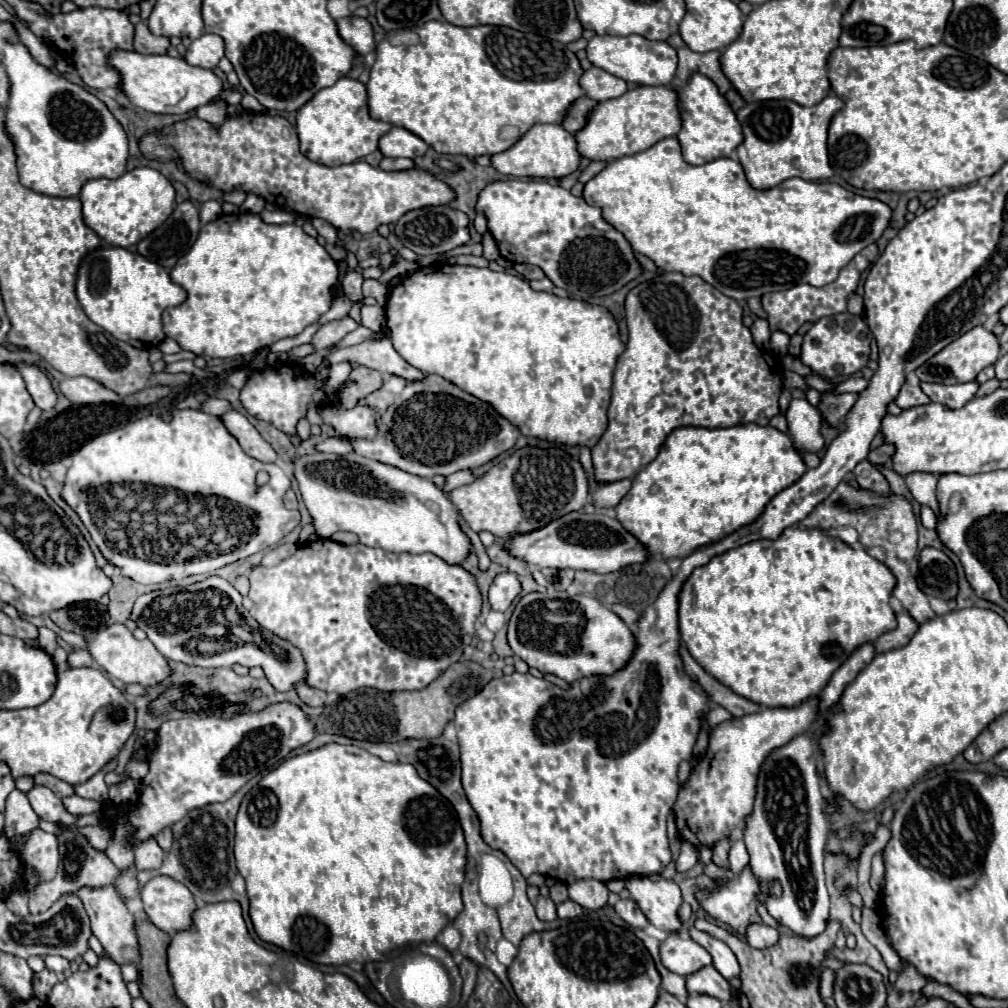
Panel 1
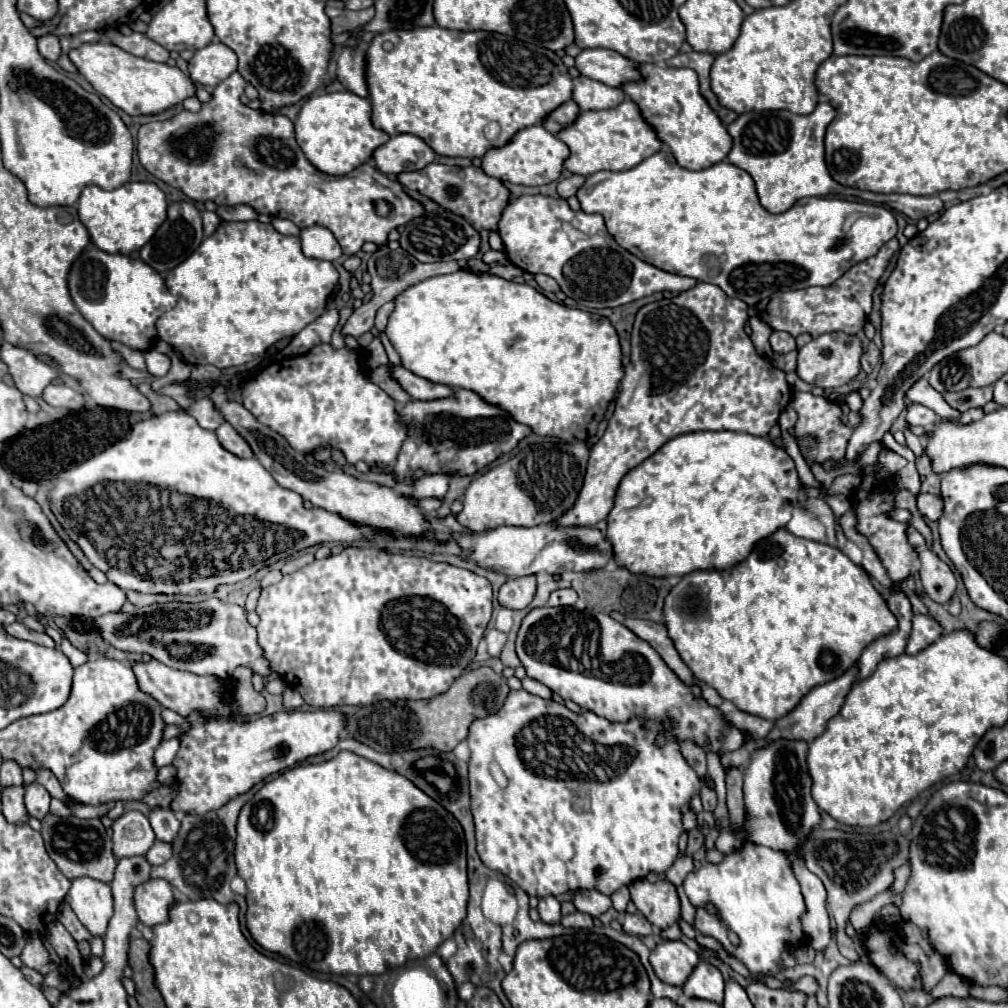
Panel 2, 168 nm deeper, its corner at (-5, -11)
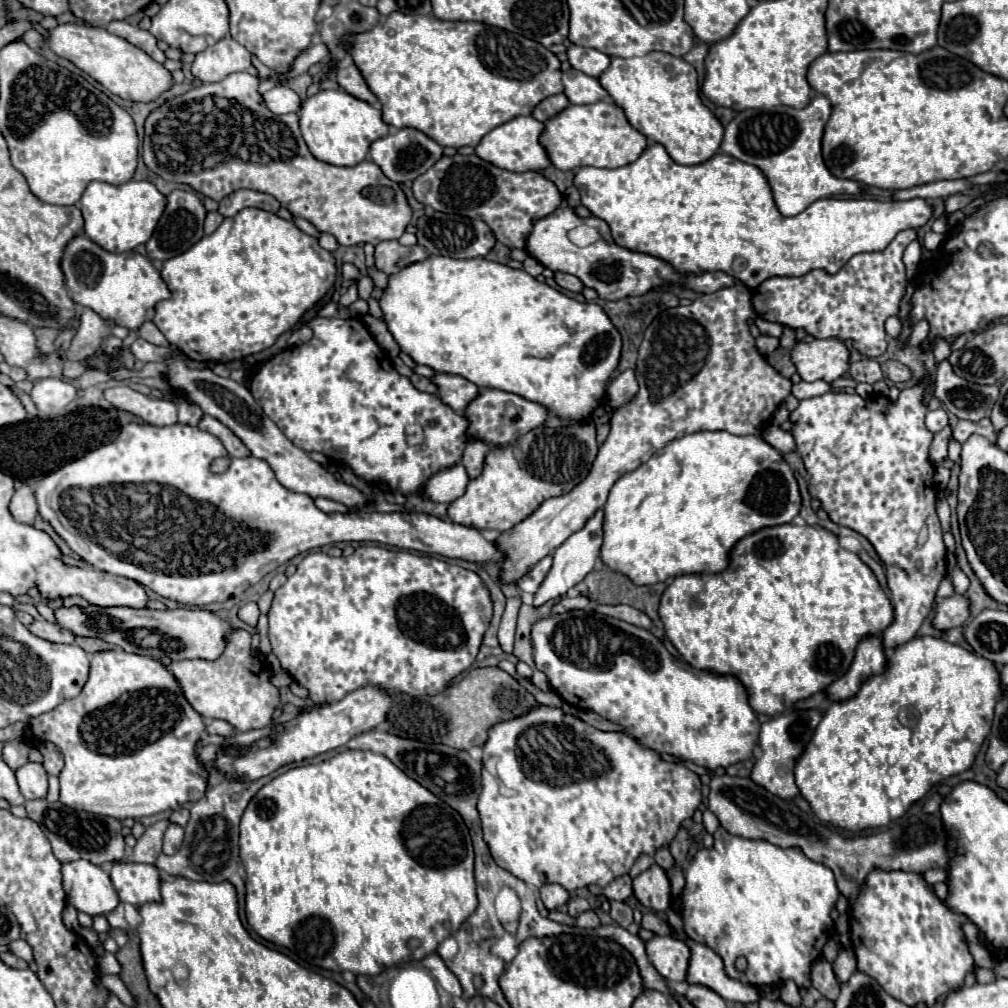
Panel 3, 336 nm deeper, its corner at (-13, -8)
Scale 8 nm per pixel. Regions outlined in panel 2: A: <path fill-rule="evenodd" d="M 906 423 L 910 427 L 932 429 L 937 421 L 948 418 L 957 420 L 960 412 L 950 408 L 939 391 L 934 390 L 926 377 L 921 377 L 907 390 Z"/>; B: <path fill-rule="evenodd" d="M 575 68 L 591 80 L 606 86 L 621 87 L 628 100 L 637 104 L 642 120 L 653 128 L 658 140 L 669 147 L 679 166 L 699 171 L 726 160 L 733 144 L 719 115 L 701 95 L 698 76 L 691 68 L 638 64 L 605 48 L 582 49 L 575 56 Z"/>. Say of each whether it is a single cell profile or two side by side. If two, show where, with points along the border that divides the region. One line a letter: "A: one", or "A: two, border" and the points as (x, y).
A: two, border (909, 403), (918, 402), (928, 407), (939, 419)
B: two, border (638, 64), (636, 66), (638, 76), (624, 80), (619, 86)

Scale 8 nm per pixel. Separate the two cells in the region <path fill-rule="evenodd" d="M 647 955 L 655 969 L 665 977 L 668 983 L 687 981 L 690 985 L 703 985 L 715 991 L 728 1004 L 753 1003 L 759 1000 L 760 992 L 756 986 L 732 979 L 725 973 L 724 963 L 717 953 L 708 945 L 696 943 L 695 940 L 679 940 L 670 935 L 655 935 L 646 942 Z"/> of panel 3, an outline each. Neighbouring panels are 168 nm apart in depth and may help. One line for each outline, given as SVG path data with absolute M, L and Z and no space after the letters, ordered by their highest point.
M655 935L646 942L647 955L655 969L668 983L686 980L691 948L686 940L670 935Z
M686 940L691 948L691 958L687 968L686 981L690 985L703 985L715 991L728 1004L753 1003L759 1000L760 992L756 986L732 979L725 973L724 963L708 945Z

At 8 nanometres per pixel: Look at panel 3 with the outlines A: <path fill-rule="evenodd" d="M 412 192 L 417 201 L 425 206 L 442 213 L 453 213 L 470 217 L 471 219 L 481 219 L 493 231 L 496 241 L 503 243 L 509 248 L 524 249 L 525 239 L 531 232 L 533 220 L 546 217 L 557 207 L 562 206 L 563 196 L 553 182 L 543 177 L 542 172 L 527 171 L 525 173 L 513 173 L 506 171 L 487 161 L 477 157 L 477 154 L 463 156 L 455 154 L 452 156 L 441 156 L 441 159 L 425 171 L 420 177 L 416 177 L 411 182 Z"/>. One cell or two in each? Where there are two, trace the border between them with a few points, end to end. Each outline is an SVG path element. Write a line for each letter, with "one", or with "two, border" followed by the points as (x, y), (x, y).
A: one

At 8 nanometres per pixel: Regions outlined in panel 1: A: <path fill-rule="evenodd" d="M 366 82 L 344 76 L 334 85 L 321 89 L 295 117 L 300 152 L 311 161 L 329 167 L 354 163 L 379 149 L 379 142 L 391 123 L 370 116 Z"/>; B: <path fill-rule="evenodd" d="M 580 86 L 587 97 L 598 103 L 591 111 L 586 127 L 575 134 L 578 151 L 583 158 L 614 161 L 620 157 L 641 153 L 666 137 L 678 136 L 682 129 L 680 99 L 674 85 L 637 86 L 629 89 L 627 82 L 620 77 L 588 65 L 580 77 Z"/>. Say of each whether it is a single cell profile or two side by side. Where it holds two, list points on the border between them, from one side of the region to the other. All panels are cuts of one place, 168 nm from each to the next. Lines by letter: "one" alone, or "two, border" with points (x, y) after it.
A: one
B: two, border (630, 89), (619, 96), (602, 100), (598, 103)

